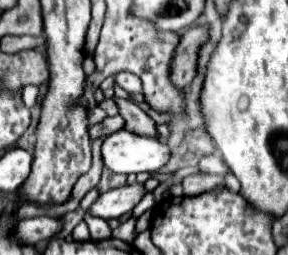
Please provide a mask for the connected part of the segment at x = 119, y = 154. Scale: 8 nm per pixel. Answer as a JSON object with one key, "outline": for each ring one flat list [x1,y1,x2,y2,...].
{"outline":[[121,130,103,140,101,156,103,164,115,174,153,174,167,164,169,146,159,138]]}

